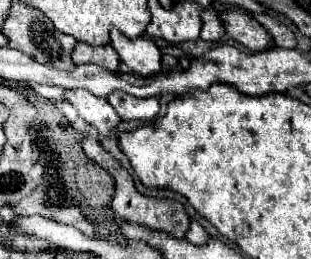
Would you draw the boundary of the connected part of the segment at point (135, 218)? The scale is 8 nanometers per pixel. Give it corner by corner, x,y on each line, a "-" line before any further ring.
84,138
82,140
82,150
84,154
94,160
100,168
104,168
116,182
114,186
114,200
112,200
112,210
116,212
118,218
122,220
128,220
128,222
136,222
136,224
144,224
148,228
154,228
154,230
164,230
176,238
184,238
184,232
188,230
188,224
190,224
190,218
184,210
184,206
178,202
178,200
170,200
170,198
154,198
154,196
144,196
136,190
136,184
132,180
132,176
120,166
118,160
114,160
102,146
98,140
94,138

